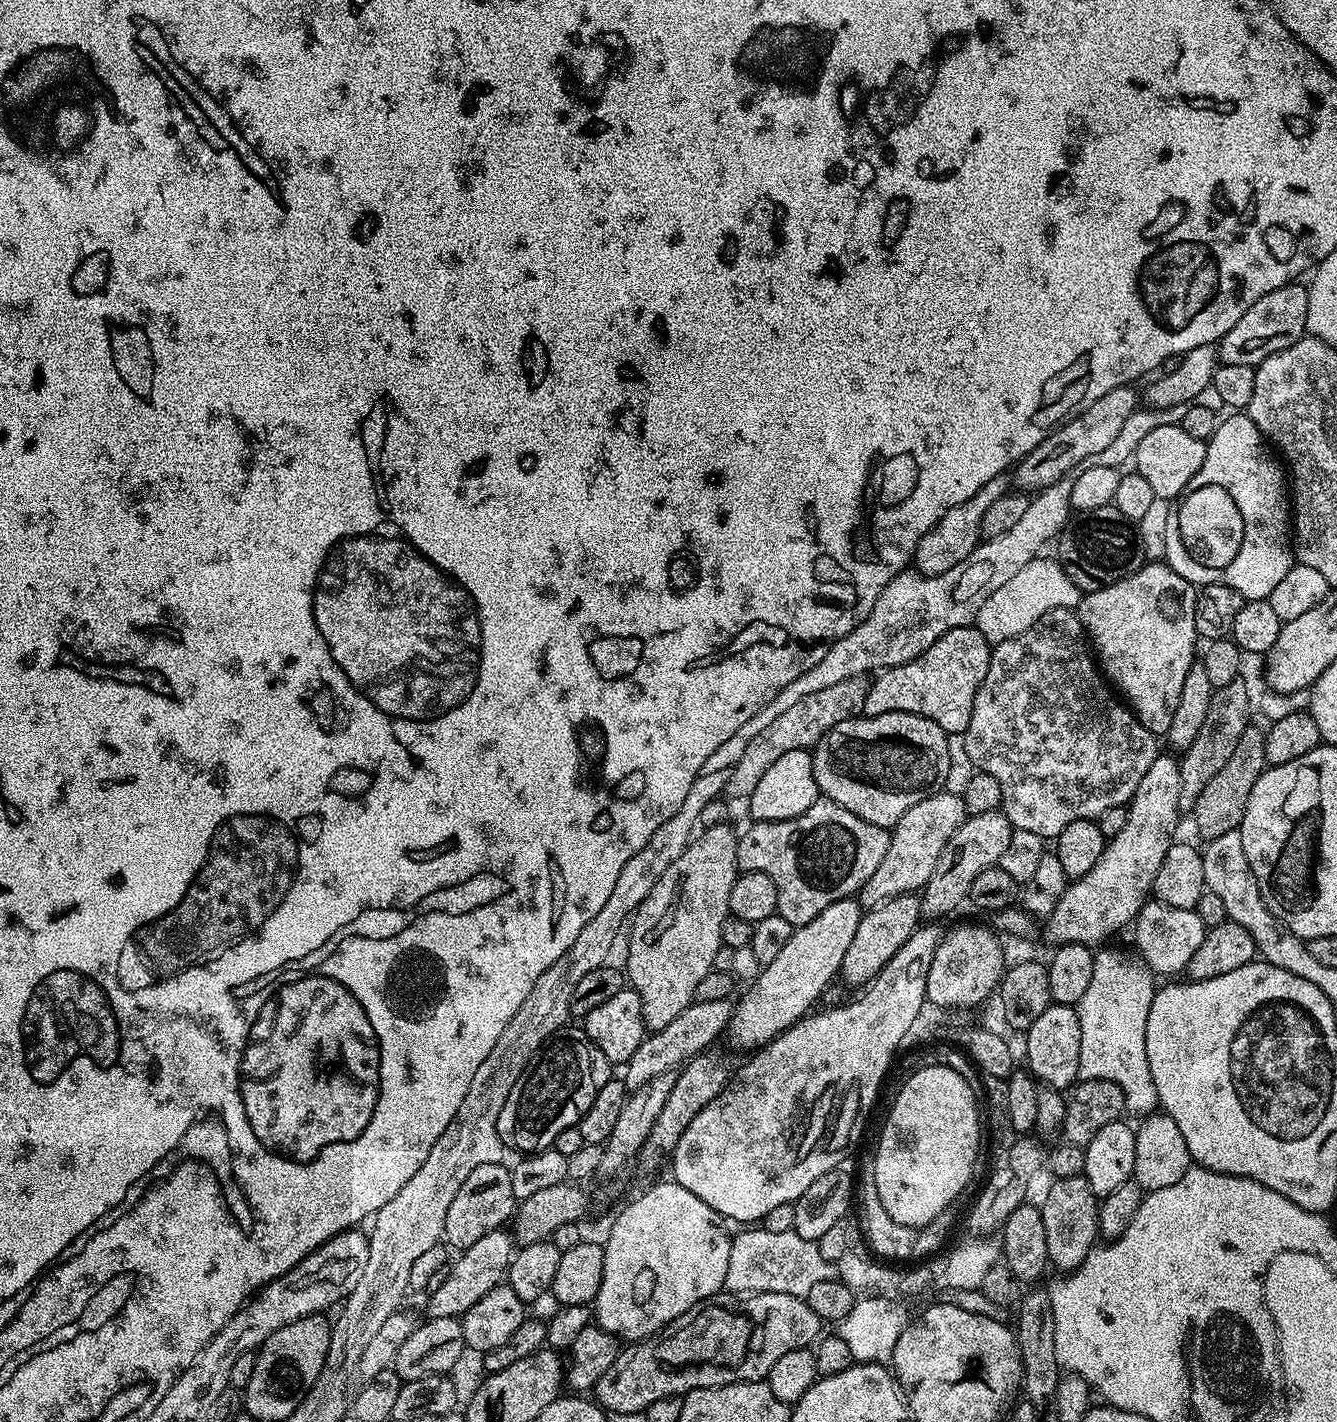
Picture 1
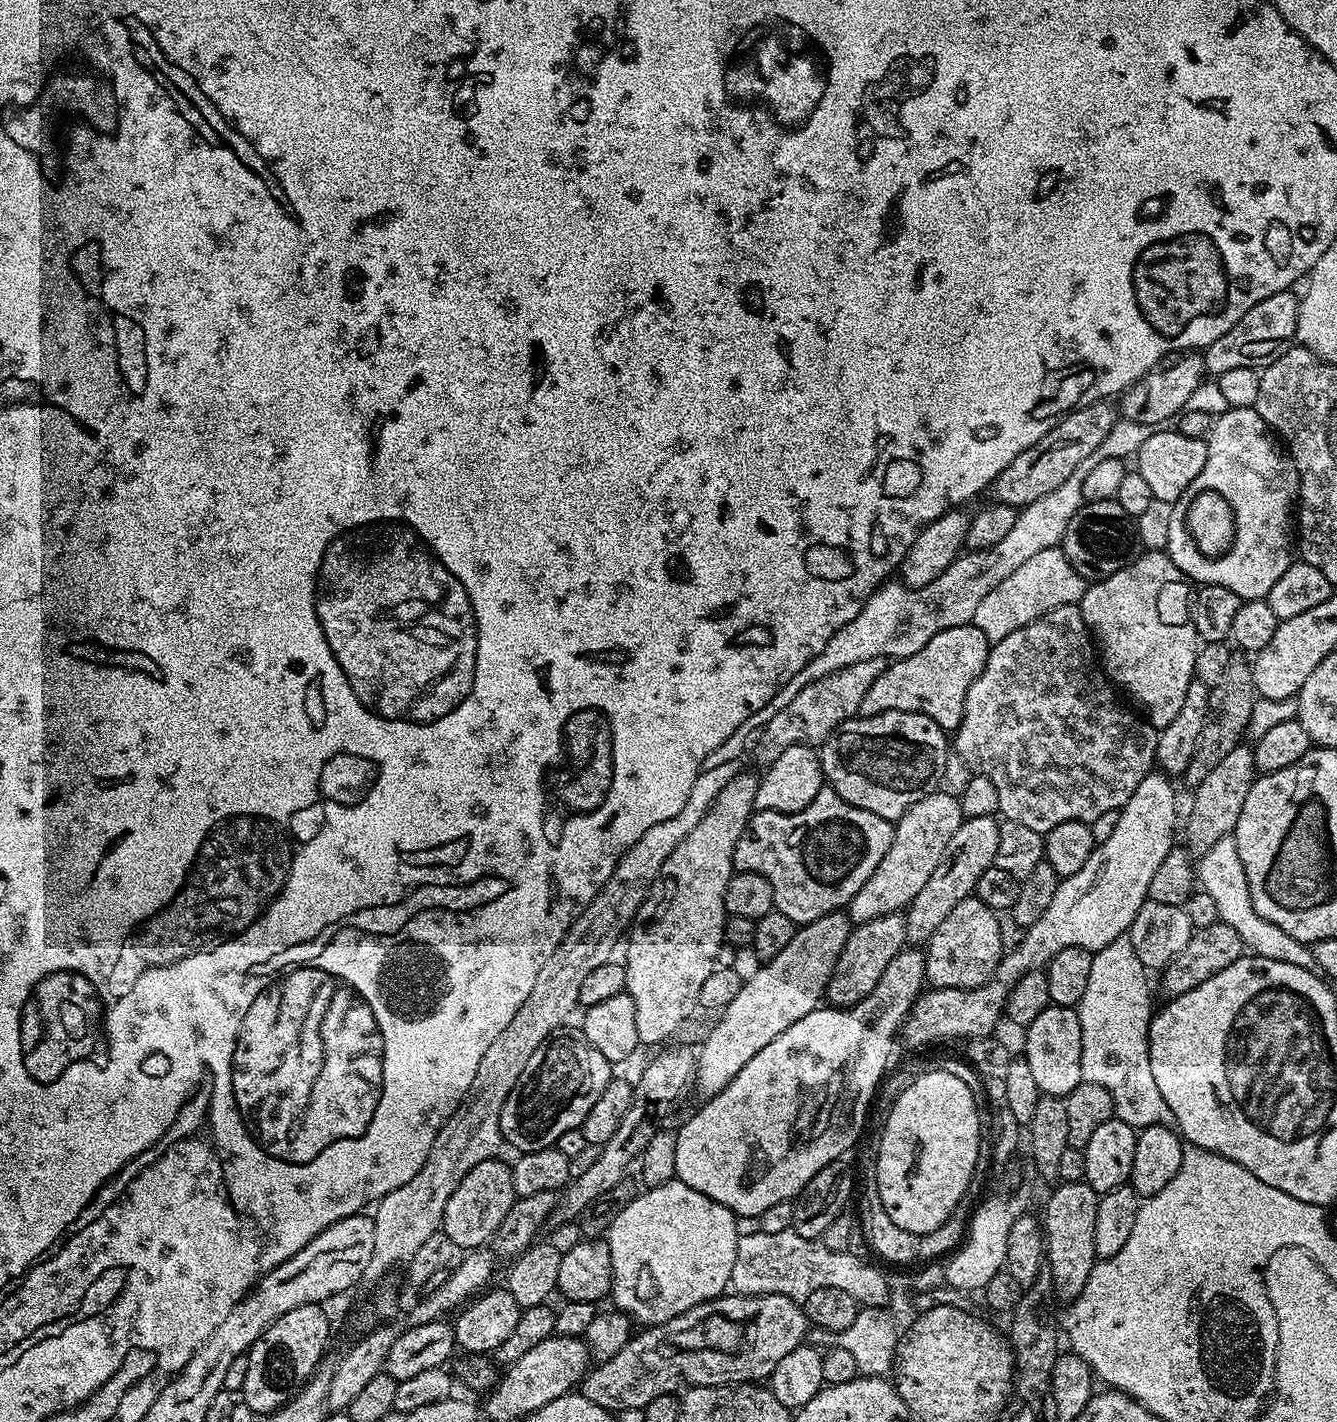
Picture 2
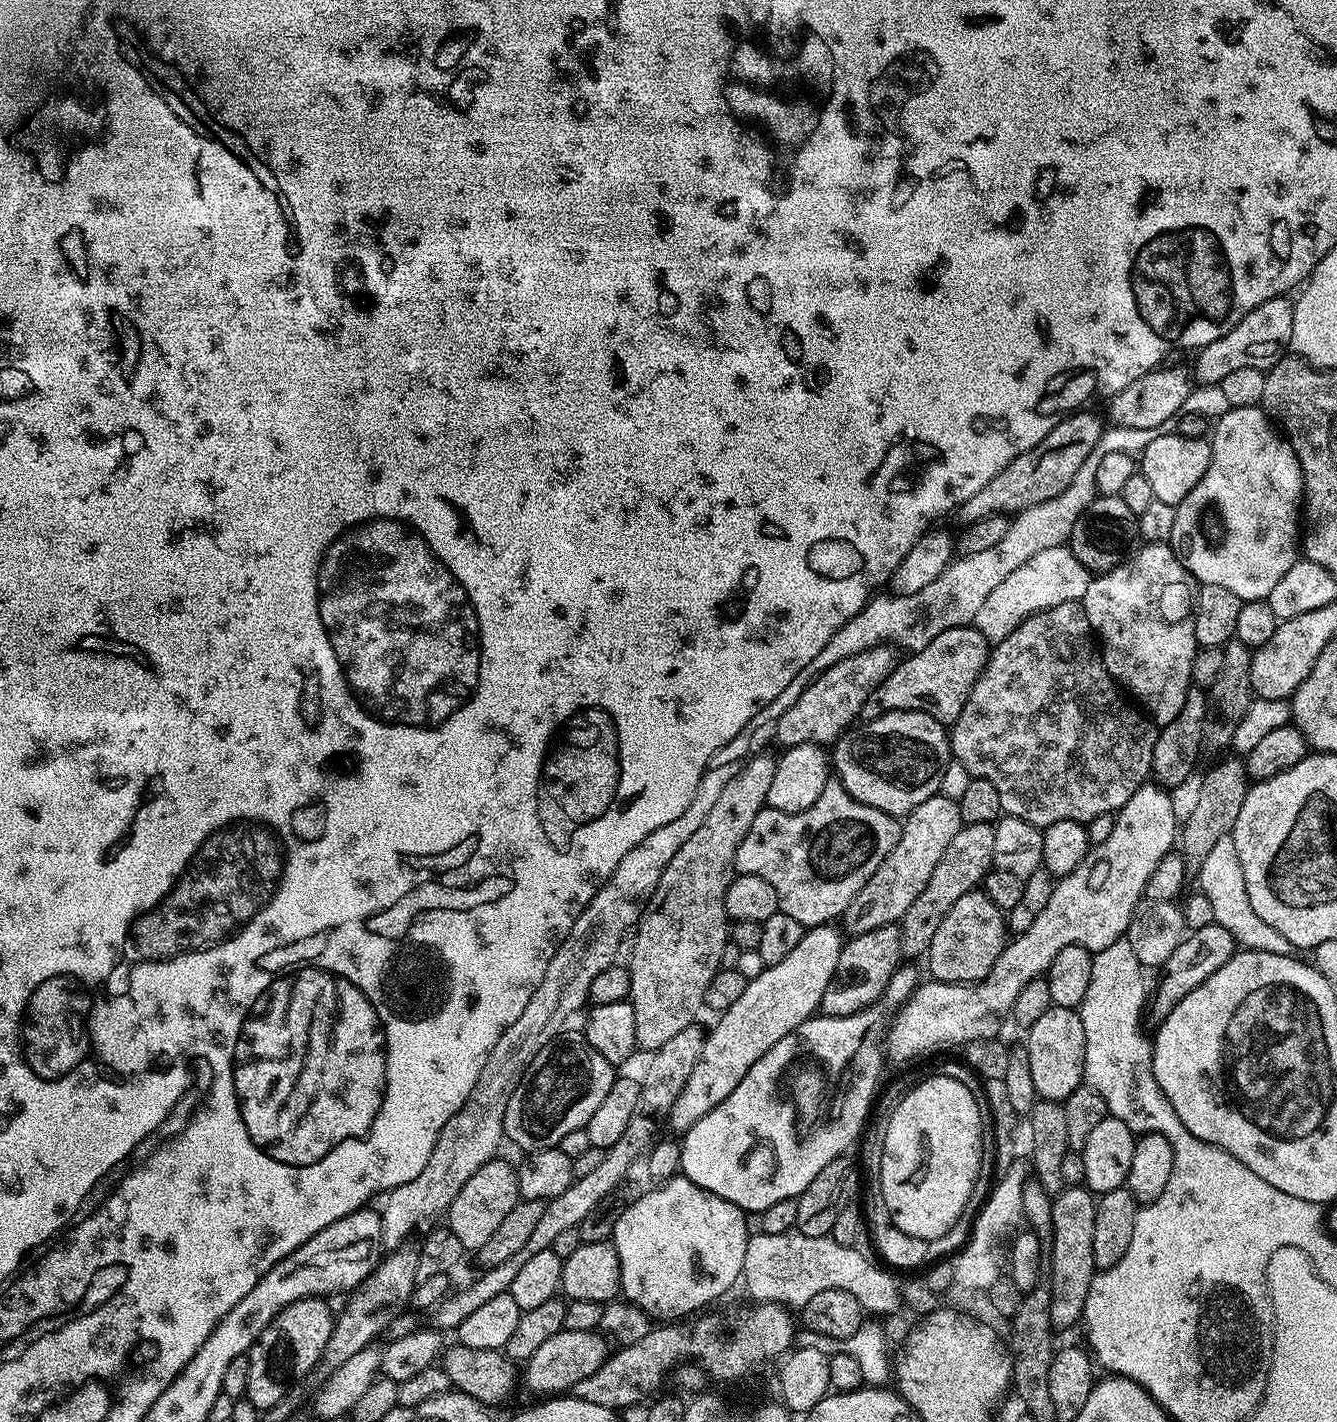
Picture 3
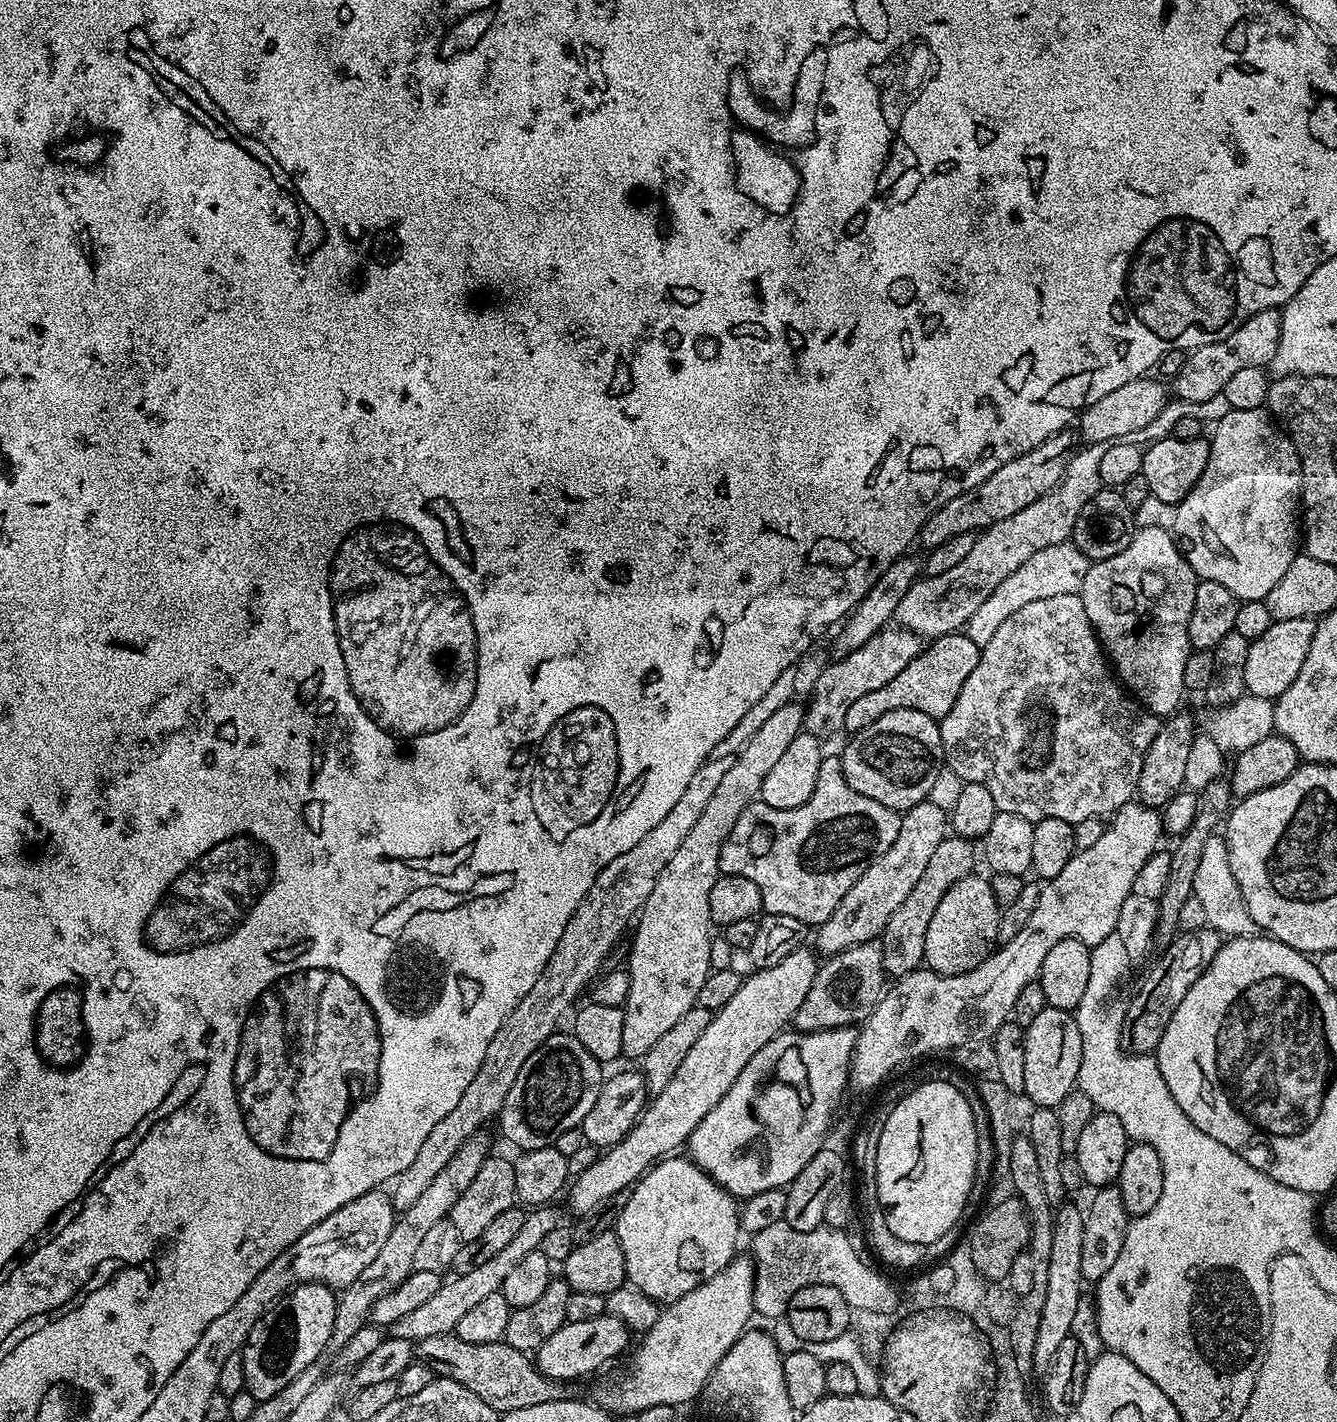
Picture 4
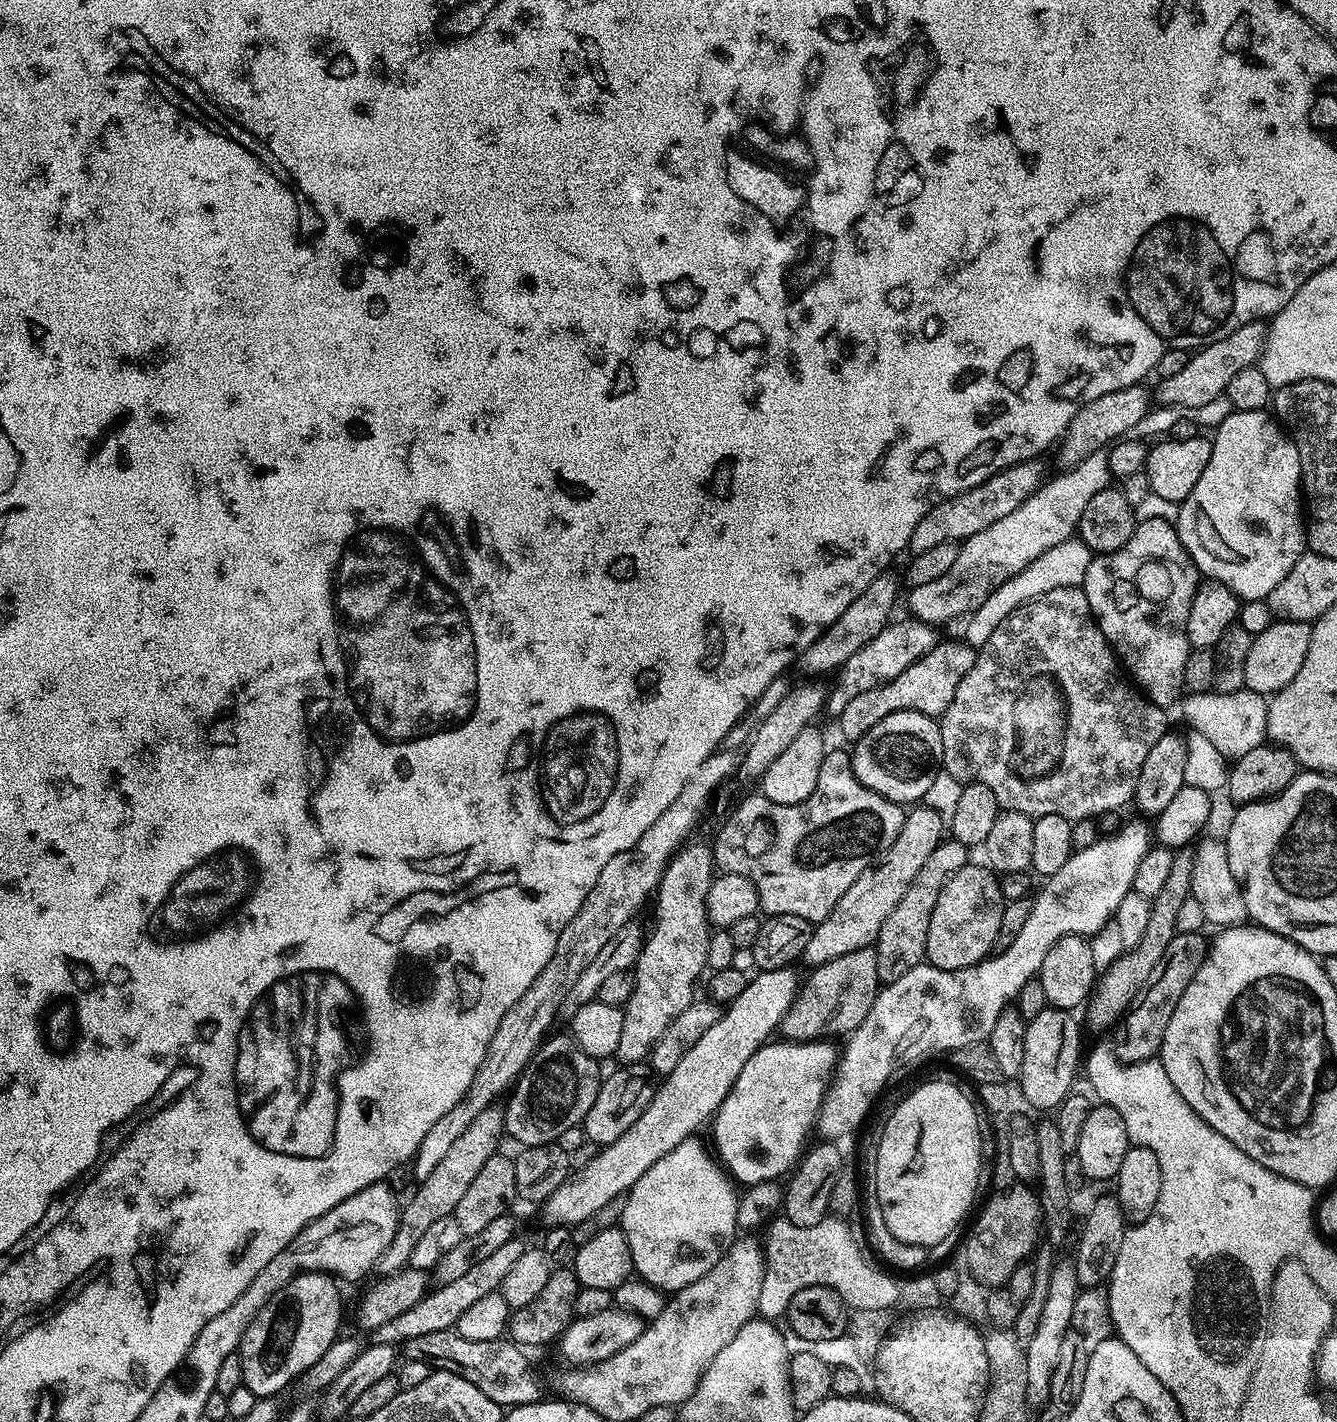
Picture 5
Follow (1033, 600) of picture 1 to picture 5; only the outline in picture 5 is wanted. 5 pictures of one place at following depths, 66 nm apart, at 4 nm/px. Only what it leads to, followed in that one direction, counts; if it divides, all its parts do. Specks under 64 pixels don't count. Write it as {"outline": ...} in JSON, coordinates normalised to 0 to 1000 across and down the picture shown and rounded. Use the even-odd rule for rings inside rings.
{"outline":[[[806,377],[793,381],[791,385],[786,385],[785,387],[781,387],[767,401],[763,402],[758,406],[751,409],[746,415],[743,415],[740,420],[737,421],[737,423],[723,434],[722,437],[723,439],[721,445],[720,445],[722,452],[731,457],[740,451],[740,447],[743,446],[743,443],[749,440],[752,434],[761,431],[768,424],[777,421],[790,414],[802,414],[810,411],[812,401],[815,400],[818,390],[815,384]]]}

